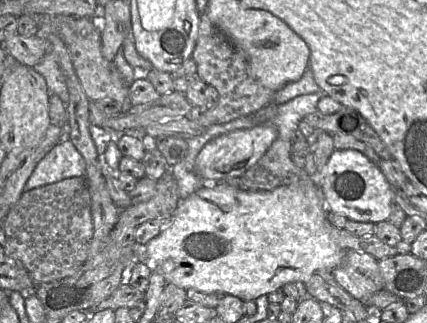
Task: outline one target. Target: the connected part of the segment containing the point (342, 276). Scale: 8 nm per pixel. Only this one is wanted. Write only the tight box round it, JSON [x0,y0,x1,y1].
[332,250,383,307]

